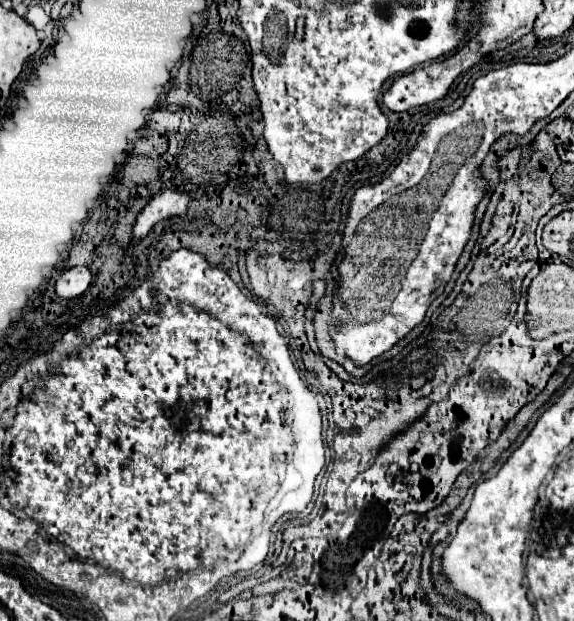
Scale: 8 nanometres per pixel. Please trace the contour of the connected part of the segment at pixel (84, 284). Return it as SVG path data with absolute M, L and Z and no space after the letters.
M71 267L67 269L55 283L55 291L63 299L79 297L91 283L91 271L87 267Z

